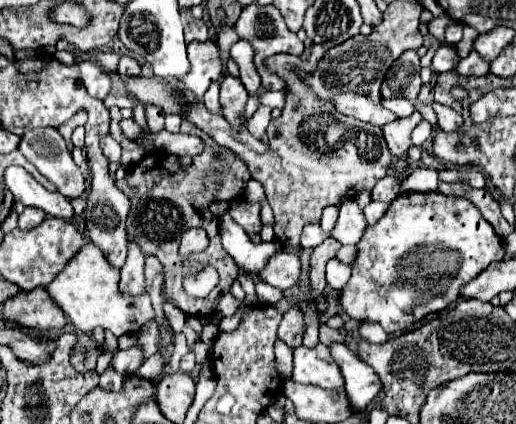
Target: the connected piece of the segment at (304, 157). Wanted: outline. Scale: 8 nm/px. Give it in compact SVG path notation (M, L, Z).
M282 73L286 103L282 115L268 125L270 145L254 139L246 127L234 129L222 114L206 111L204 103L184 89L190 101L196 101L196 109L188 113L188 121L198 125L216 143L232 149L250 169L252 179L260 181L266 199L274 211L274 233L286 247L300 245L300 233L306 223L318 223L322 209L354 199L362 191L372 187L388 175L392 167L390 149L382 137L382 129L342 115L332 103L320 101L296 73Z

